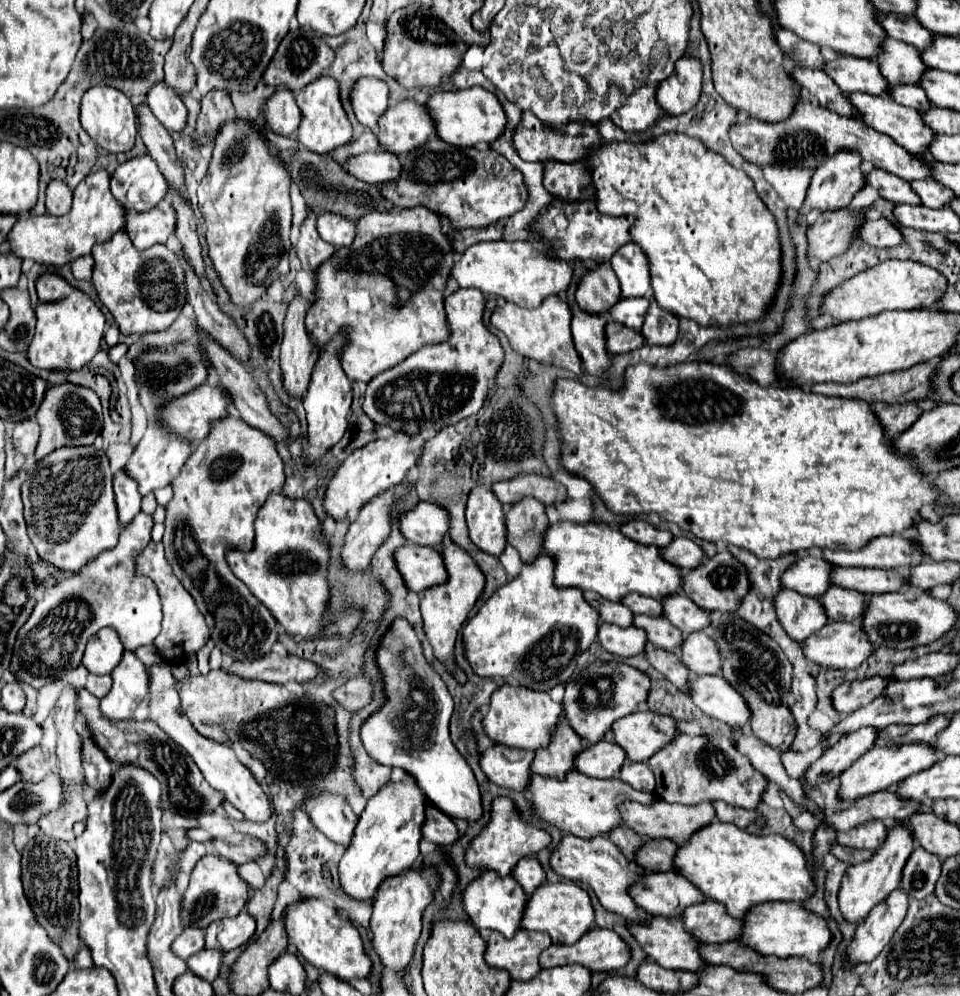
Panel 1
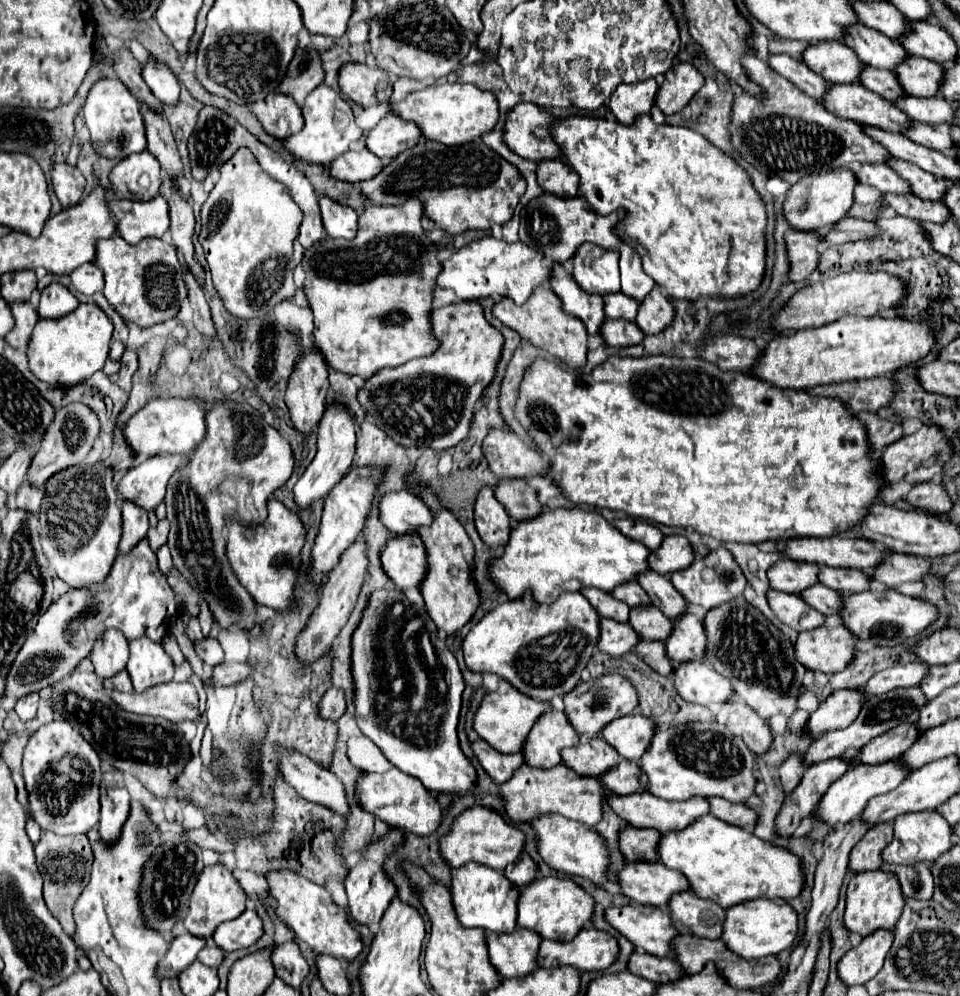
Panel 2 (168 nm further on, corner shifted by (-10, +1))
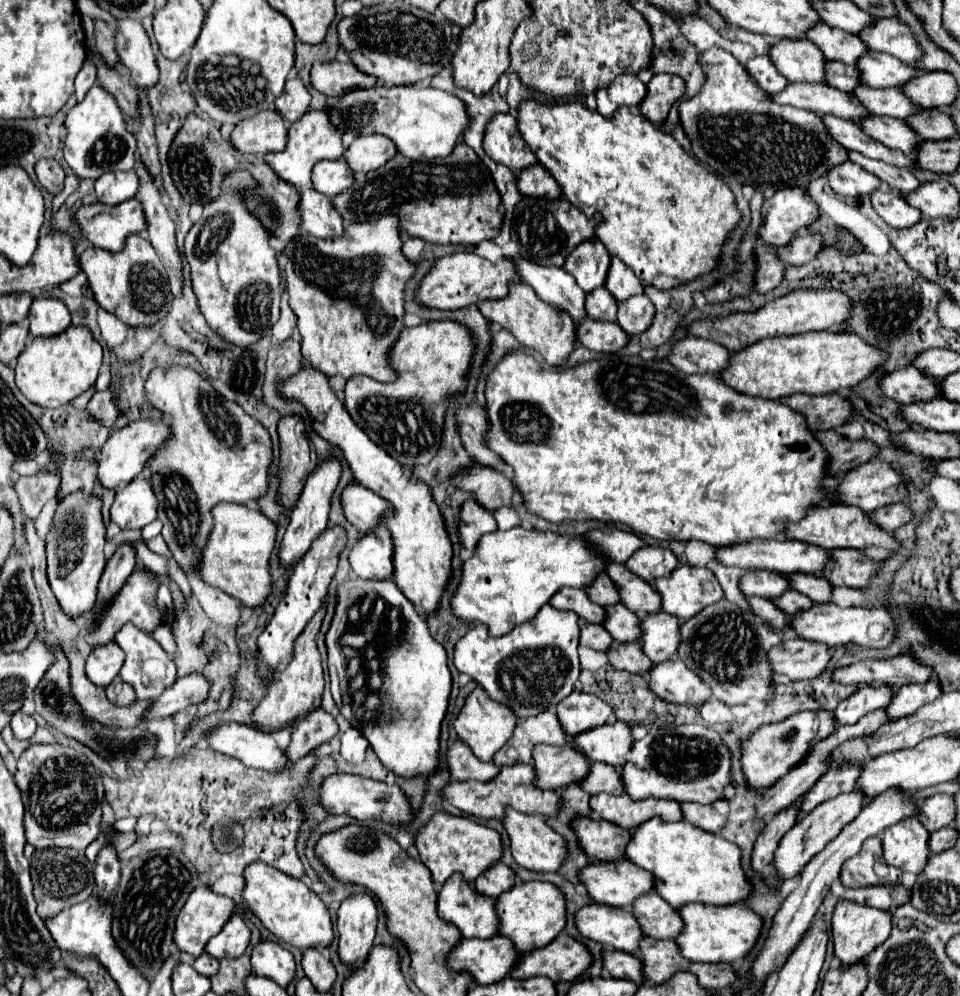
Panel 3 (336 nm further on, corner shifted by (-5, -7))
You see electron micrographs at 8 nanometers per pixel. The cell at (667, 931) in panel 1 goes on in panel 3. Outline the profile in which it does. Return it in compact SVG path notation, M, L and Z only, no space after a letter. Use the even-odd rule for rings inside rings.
M591 904L583 906L575 918L583 936L629 954L637 954L639 942L645 938L641 924L623 908Z

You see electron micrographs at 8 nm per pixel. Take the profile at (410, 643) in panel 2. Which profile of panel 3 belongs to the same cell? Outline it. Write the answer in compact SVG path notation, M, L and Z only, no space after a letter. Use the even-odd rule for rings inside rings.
M351 578L349 582L341 584L339 586L339 594L337 594L337 610L335 610L335 618L333 618L333 624L325 636L325 642L327 642L327 650L329 650L329 678L331 678L331 694L333 694L333 700L337 704L337 708L341 710L341 714L345 716L345 720L361 730L361 734L369 740L373 752L377 754L377 758L381 760L381 764L393 772L395 776L399 778L417 778L417 776L423 776L423 778L429 778L437 772L439 768L439 734L441 734L441 722L445 718L445 712L447 712L447 706L449 706L449 694L451 694L451 684L453 684L453 678L451 678L451 670L447 666L447 654L445 654L445 648L435 642L429 634L429 628L427 628L427 622L419 616L419 612L415 610L413 604L409 604L409 600L401 594L401 590L395 586L393 580L357 580L357 578ZM355 610L357 616L351 620L349 618L349 612Z

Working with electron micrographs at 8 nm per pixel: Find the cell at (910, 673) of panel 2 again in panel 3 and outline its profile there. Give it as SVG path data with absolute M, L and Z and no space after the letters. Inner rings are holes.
M873 684L873 686L859 688L853 696L843 700L835 708L835 726L855 724L861 716L865 716L865 712L885 708L893 700L893 694L895 688L887 684Z

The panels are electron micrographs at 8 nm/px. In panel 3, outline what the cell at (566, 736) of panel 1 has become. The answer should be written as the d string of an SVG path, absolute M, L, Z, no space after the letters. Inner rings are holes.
M541 712L529 720L519 720L511 740L497 752L493 762L497 766L533 764L533 748L537 744L565 746L567 734L563 732L559 718L553 712Z

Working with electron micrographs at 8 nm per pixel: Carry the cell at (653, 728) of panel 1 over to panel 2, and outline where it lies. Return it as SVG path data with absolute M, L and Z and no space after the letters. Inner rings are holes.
M628 714L602 728L602 738L626 760L640 760L654 736L654 722L642 714Z

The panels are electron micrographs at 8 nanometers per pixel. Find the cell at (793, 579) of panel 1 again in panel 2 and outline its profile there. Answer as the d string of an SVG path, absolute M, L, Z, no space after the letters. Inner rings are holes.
M786 558L778 560L778 564L772 564L768 572L770 588L780 592L800 594L802 590L818 582L818 570L820 570L818 564L794 562Z

